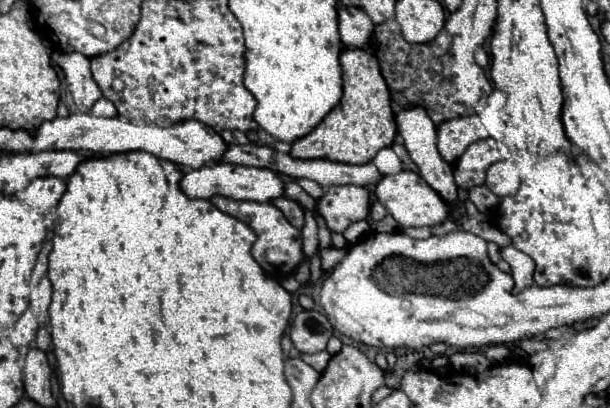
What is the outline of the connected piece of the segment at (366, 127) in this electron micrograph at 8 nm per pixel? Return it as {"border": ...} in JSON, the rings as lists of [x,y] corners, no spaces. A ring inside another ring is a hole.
{"border":[[[347,48],[341,54],[343,68],[343,98],[323,122],[307,136],[291,144],[293,158],[325,158],[345,164],[369,164],[381,148],[393,144],[397,134],[391,96],[373,52],[363,48]]]}

